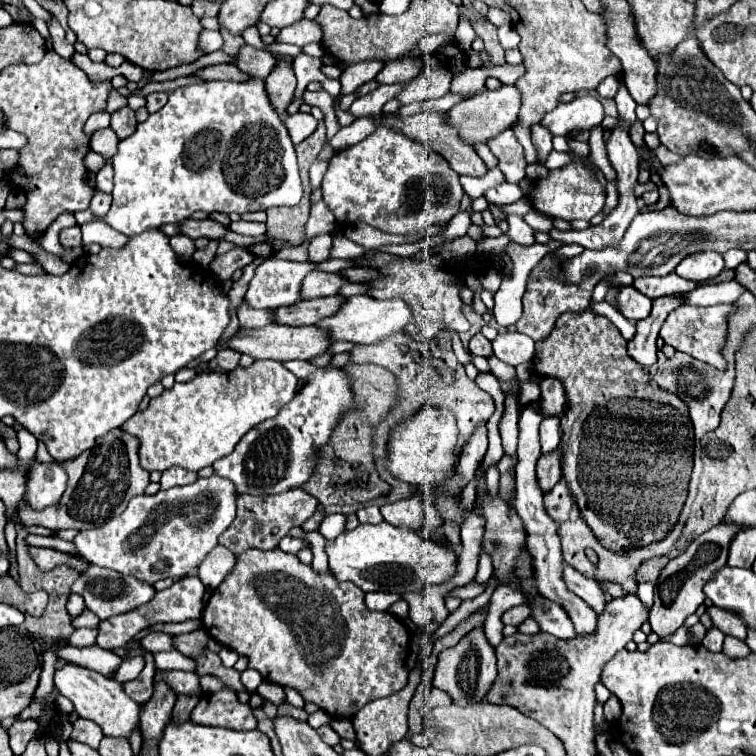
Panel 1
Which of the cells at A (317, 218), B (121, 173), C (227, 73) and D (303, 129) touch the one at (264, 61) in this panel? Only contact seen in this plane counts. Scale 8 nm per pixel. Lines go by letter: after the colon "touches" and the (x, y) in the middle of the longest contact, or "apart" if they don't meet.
A: apart
B: touches (257, 76)
C: touches (240, 70)
D: apart

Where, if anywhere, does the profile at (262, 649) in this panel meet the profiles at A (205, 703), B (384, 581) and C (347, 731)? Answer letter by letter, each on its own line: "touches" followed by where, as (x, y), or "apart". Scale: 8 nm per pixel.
A: apart
B: touches (346, 580)
C: touches (342, 717)

